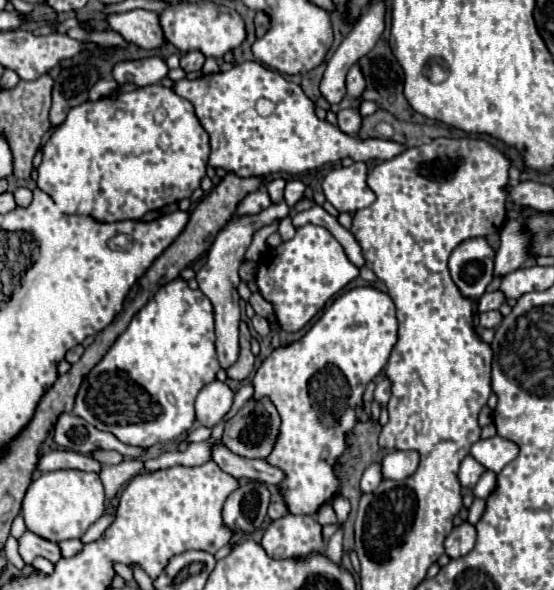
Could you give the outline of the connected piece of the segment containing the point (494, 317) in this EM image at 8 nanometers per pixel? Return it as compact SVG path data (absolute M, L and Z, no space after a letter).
M490 310L490 312L482 312L478 316L478 322L482 328L496 328L498 322L502 320L502 314L498 310Z

